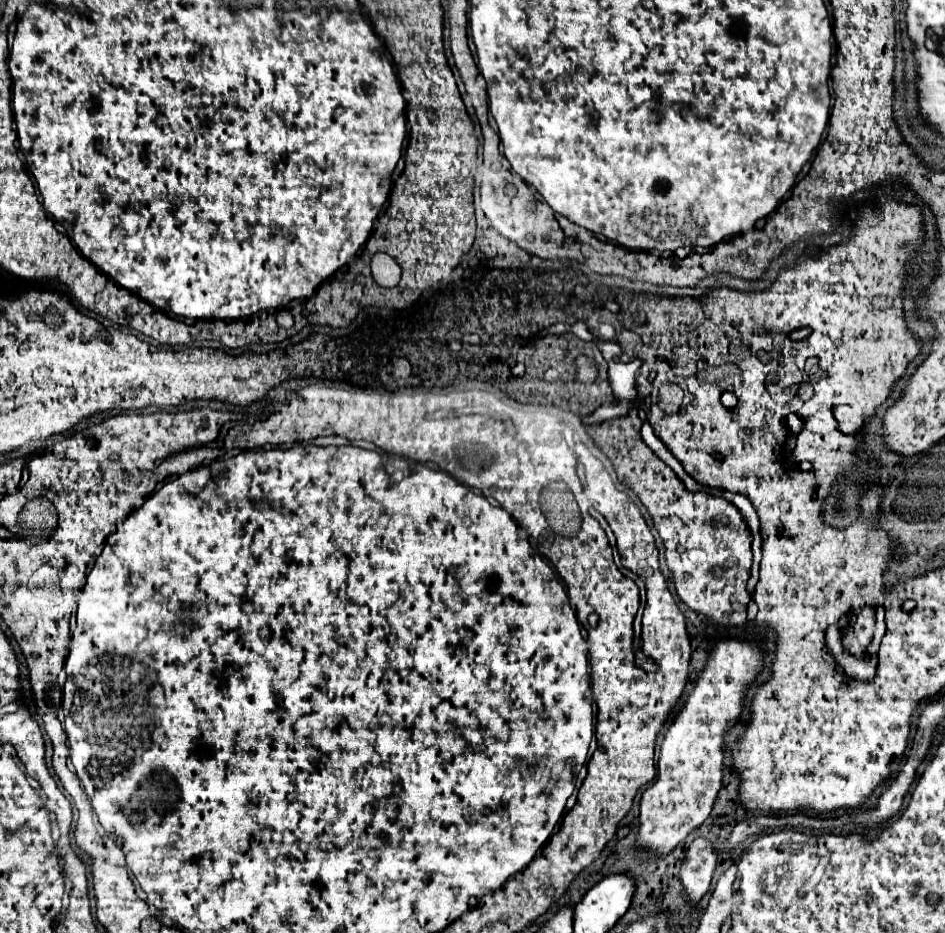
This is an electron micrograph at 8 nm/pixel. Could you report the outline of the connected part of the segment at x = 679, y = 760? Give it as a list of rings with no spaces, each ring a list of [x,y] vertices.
[[[732,637],[732,639],[724,639],[720,641],[714,651],[710,653],[710,659],[706,663],[706,669],[702,671],[702,675],[698,677],[696,689],[692,691],[692,695],[688,697],[686,705],[680,709],[680,713],[676,715],[672,727],[666,731],[664,741],[662,741],[662,749],[660,749],[660,759],[658,759],[658,775],[656,781],[642,793],[640,799],[640,817],[638,817],[638,831],[636,831],[636,847],[638,849],[646,849],[650,855],[660,857],[660,855],[668,855],[670,851],[674,851],[696,827],[700,827],[710,811],[712,811],[712,803],[716,799],[716,793],[722,787],[722,761],[724,761],[724,731],[728,731],[742,713],[742,695],[746,685],[750,685],[756,677],[756,671],[762,665],[762,649]]]

